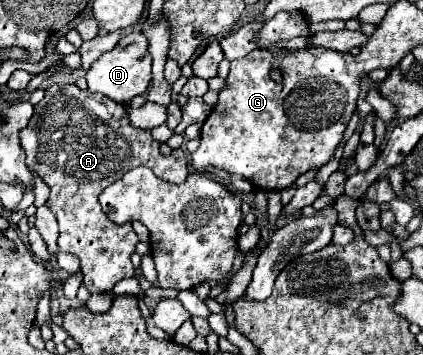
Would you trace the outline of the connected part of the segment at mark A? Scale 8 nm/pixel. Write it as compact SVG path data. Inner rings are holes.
M52 84L44 90L44 98L34 106L30 124L20 132L20 144L26 152L28 168L50 186L46 206L60 224L58 248L78 256L88 292L104 294L120 280L132 278L130 254L138 244L138 236L132 224L118 226L110 222L102 212L98 196L134 166L148 166L166 182L184 182L188 176L184 152L178 148L170 156L162 156L160 142L150 136L150 130L134 128L122 104L80 90L76 84Z

